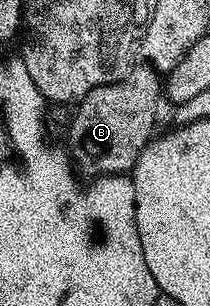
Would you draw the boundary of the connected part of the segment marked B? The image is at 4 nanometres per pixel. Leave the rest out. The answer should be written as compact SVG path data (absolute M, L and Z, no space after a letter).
M138 65L119 81L91 89L91 93L87 93L76 104L77 112L73 111L68 120L69 147L67 146L67 151L72 162L80 170L82 167L89 177L124 175L132 172L139 153L143 153L145 144L154 138L153 126L157 123L157 106L160 103L163 103L163 79L158 71L148 65Z

